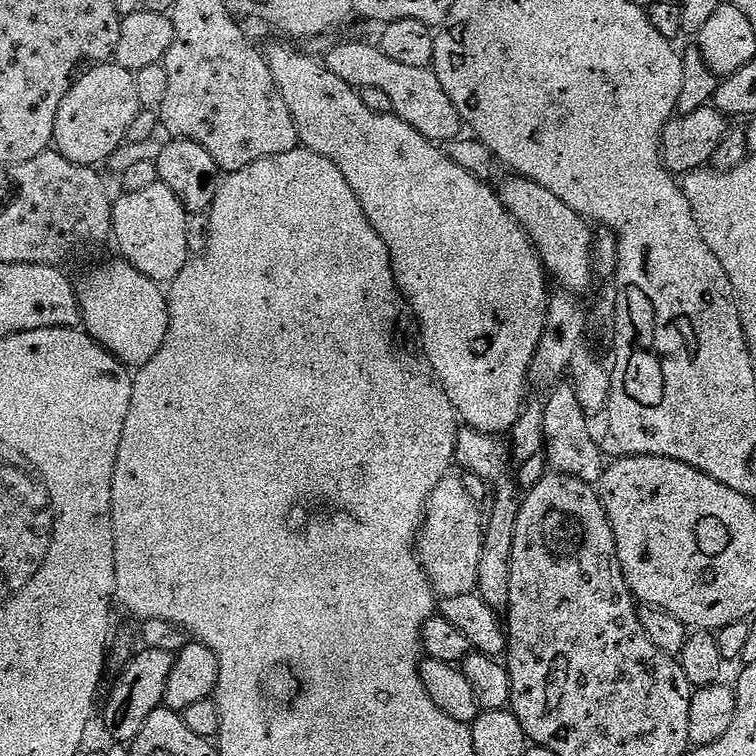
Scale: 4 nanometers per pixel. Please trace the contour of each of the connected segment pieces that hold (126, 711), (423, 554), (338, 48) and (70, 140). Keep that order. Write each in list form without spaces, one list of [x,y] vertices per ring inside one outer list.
[[[144,648],[140,653],[136,652],[125,664],[117,678],[108,701],[103,701],[104,728],[108,731],[109,741],[117,744],[127,745],[136,739],[136,735],[146,726],[146,718],[155,708],[161,707],[166,694],[166,682],[170,678],[172,669],[173,653],[166,650]]]
[[[455,474],[441,479],[428,496],[417,536],[417,555],[433,591],[441,597],[461,596],[476,589],[484,529],[484,518],[478,508],[479,503],[467,493],[463,479]]]
[[[348,40],[345,44],[334,45],[329,50],[328,57],[323,57],[322,63],[330,70],[330,74],[342,78],[342,82],[346,82],[352,88],[359,90],[366,86],[375,86],[377,90],[386,90],[386,94],[390,94],[392,112],[410,126],[414,126],[414,130],[418,130],[428,140],[447,142],[461,135],[462,121],[458,110],[442,90],[442,82],[438,82],[436,73],[431,68],[402,66],[402,62],[394,62],[394,58],[386,58],[386,54],[382,54],[382,50],[375,43],[363,44],[360,40]]]
[[[100,62],[89,68],[92,69],[84,77],[81,75],[66,98],[62,98],[62,106],[58,106],[58,118],[54,118],[52,142],[55,151],[61,152],[70,162],[100,166],[103,160],[121,151],[142,107],[136,77],[130,70],[115,62]]]

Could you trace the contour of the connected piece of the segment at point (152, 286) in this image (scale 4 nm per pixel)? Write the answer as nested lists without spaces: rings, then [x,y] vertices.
[[[123,258],[96,268],[84,285],[79,285],[83,327],[93,340],[128,366],[145,364],[162,346],[168,333],[168,297],[155,280],[146,278]]]

